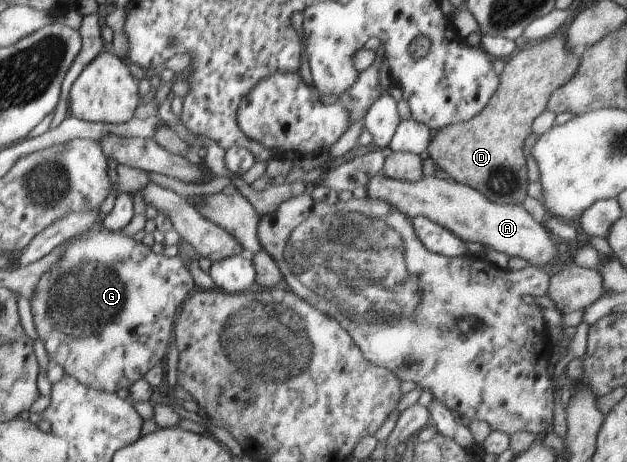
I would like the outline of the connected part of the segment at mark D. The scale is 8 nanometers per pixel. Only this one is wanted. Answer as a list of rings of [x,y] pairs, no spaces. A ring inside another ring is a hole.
[[[564,28],[553,37],[529,44],[505,63],[497,91],[477,117],[433,134],[427,151],[443,176],[469,185],[493,203],[509,205],[525,200],[529,185],[523,153],[525,139],[532,133],[533,121],[546,110],[553,92],[573,79],[579,69],[573,49],[565,45]]]

